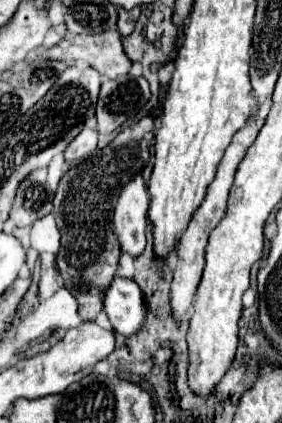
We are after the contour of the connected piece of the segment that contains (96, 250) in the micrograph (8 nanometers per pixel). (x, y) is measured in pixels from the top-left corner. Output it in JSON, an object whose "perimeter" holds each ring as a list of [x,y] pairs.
{"perimeter":[[[146,117],[130,127],[122,127],[110,145],[84,159],[84,163],[72,165],[60,179],[52,211],[62,233],[62,249],[56,263],[64,277],[64,287],[80,303],[78,315],[82,321],[96,321],[102,311],[102,289],[106,289],[106,285],[114,279],[120,259],[120,245],[112,223],[114,205],[122,185],[126,185],[130,177],[136,177],[150,159],[152,139],[152,117]]]}

